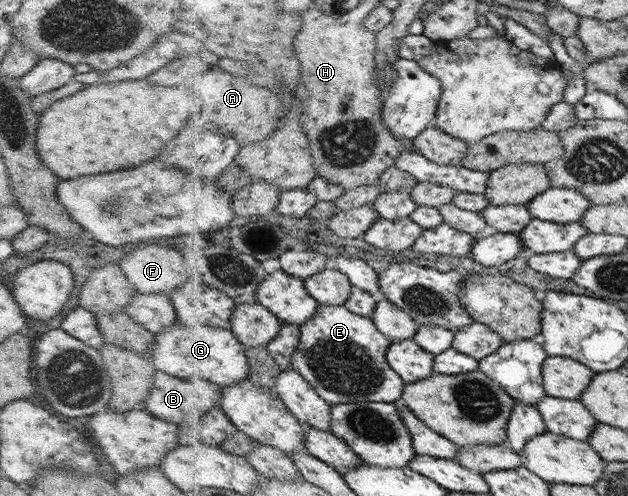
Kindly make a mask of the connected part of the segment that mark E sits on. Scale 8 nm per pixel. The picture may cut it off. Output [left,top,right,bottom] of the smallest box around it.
[293,304,405,403]

